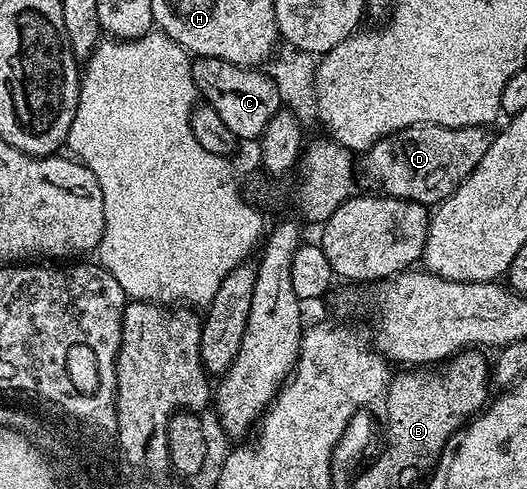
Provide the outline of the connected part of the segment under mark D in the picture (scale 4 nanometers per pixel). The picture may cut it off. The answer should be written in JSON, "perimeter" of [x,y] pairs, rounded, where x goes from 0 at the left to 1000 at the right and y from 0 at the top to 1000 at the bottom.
{"perimeter":[[[780,256],[698,299],[687,337],[687,362],[731,403],[784,411],[825,423],[915,333],[915,317],[930,309],[935,274],[917,256],[856,264],[844,256]]]}

